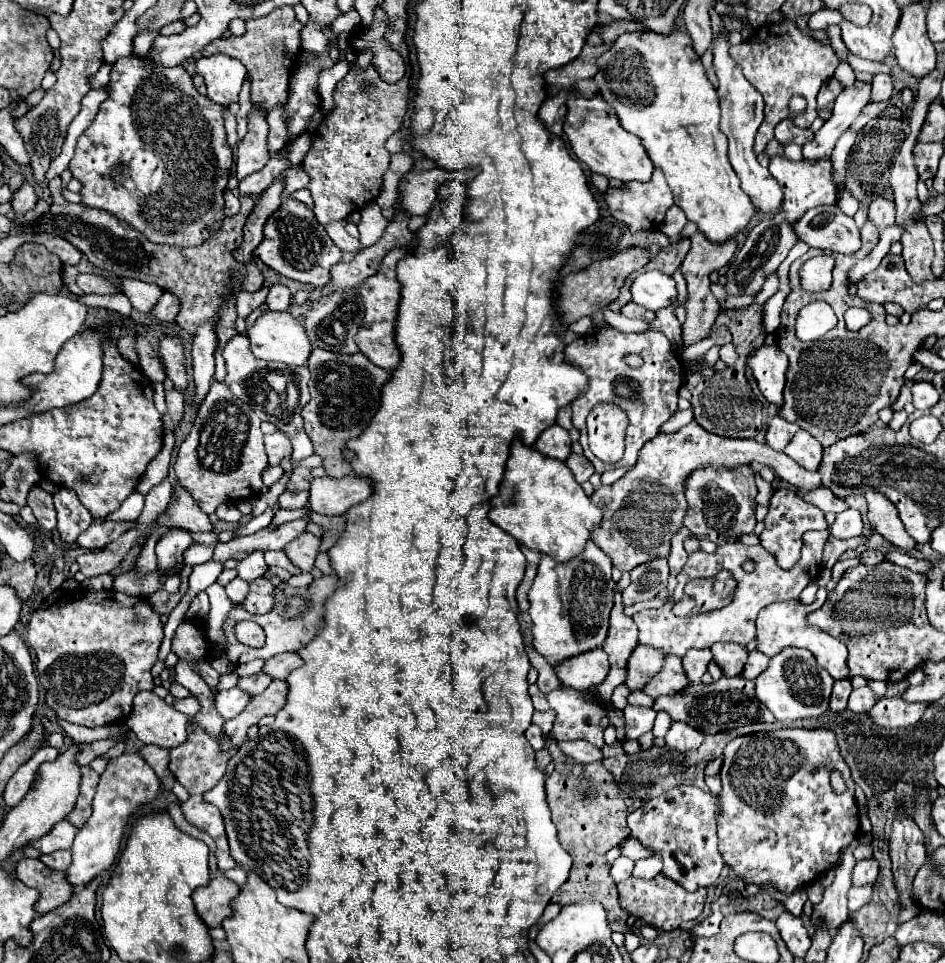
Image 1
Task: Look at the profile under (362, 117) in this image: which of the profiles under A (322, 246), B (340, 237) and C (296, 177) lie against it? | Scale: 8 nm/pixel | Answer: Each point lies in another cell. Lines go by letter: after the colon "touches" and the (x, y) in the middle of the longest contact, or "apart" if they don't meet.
A: touches (316, 218)
B: touches (334, 221)
C: touches (306, 173)

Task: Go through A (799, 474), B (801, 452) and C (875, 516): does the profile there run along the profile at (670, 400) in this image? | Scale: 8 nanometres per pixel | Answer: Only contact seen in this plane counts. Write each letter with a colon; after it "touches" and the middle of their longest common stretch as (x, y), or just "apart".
A: touches (641, 449)
B: apart
C: apart

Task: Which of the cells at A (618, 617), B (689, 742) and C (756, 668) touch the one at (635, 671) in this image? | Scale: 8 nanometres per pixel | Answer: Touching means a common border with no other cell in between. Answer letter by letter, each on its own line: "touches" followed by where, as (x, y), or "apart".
A: touches (626, 663)
B: apart
C: apart

